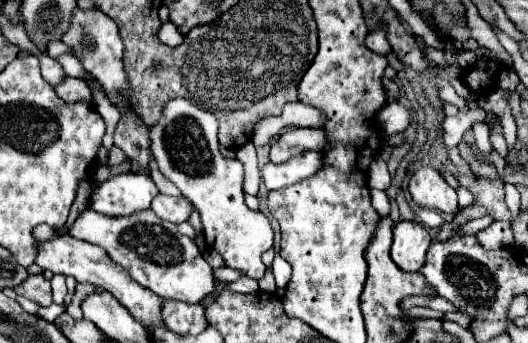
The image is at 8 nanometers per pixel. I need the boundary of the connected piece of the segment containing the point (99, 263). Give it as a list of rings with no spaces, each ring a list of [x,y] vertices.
[[[69,233],[67,235],[55,235],[47,241],[37,241],[37,257],[35,257],[35,263],[41,267],[41,269],[49,269],[51,273],[63,273],[63,275],[73,275],[77,281],[87,281],[91,285],[101,285],[105,291],[113,293],[119,303],[123,307],[127,307],[133,317],[141,319],[143,325],[157,325],[157,323],[163,323],[161,321],[161,303],[163,299],[157,297],[153,291],[137,285],[137,281],[133,281],[129,277],[129,273],[125,273],[125,269],[121,269],[105,251],[101,251],[99,247],[91,245],[91,243],[85,243],[81,239],[75,239],[71,237]]]

